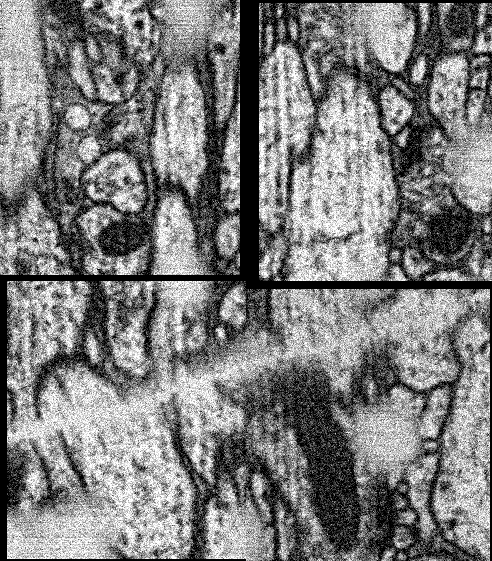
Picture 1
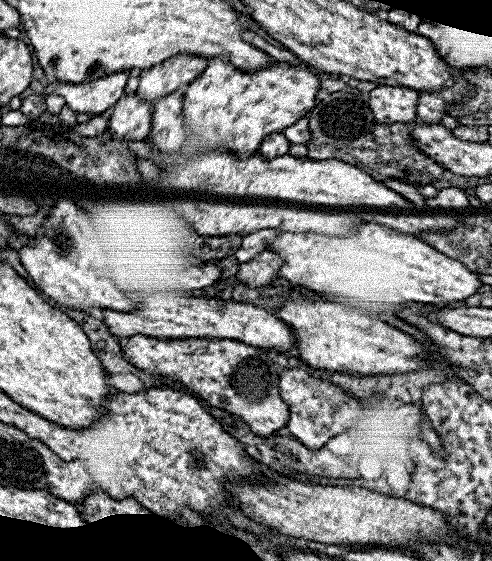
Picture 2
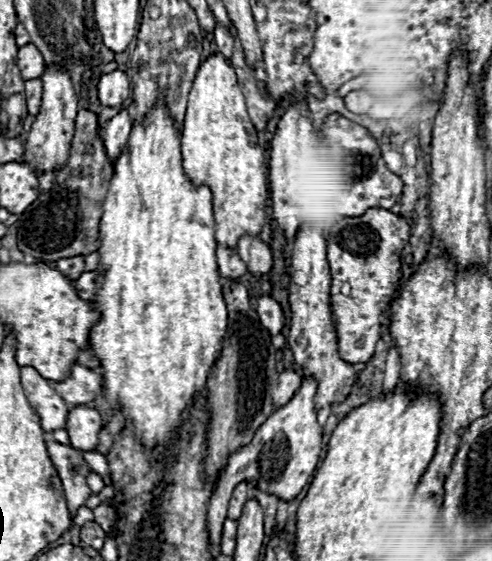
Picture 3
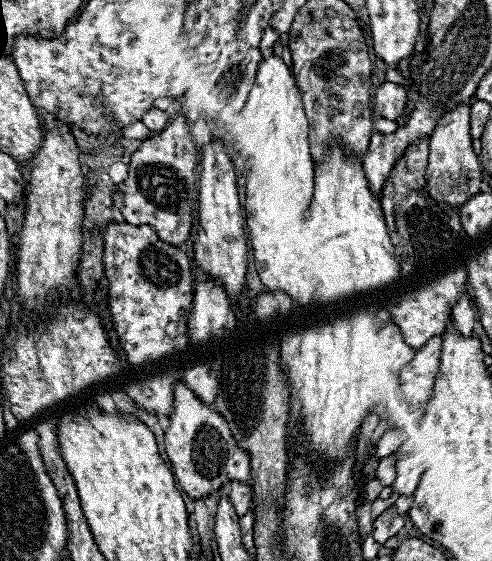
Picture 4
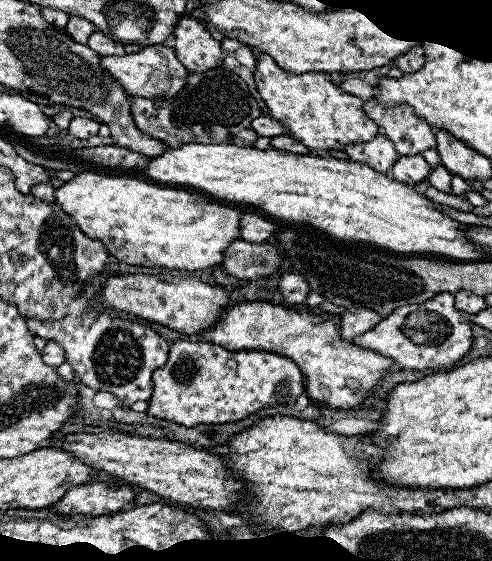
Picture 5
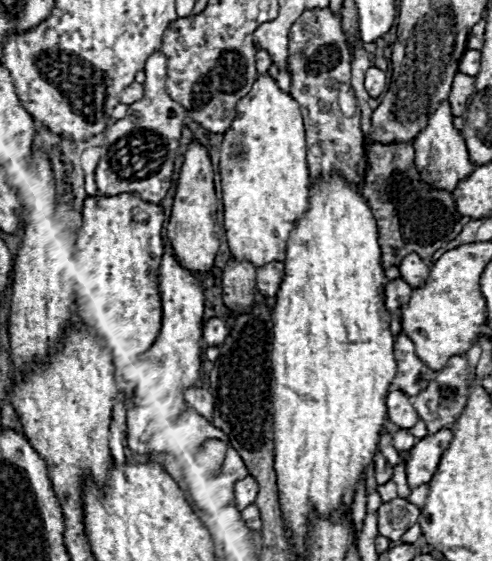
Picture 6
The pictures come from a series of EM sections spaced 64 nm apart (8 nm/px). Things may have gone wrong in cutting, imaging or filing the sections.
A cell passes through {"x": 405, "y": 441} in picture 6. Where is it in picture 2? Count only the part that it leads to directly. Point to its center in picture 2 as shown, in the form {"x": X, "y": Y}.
{"x": 97, "y": 123}

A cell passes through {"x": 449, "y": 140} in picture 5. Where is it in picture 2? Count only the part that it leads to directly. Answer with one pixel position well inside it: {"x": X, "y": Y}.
{"x": 101, "y": 95}

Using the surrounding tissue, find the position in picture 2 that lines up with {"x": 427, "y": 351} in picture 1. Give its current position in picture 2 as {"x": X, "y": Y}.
{"x": 224, "y": 102}

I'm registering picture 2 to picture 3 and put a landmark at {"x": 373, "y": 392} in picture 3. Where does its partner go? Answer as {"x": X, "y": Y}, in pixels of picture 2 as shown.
{"x": 95, "y": 360}

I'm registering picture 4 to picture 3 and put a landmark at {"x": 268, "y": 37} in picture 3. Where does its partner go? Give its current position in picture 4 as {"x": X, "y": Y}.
{"x": 222, "y": 25}

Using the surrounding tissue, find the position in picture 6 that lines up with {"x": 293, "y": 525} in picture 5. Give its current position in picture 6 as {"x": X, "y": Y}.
{"x": 8, "y": 391}

